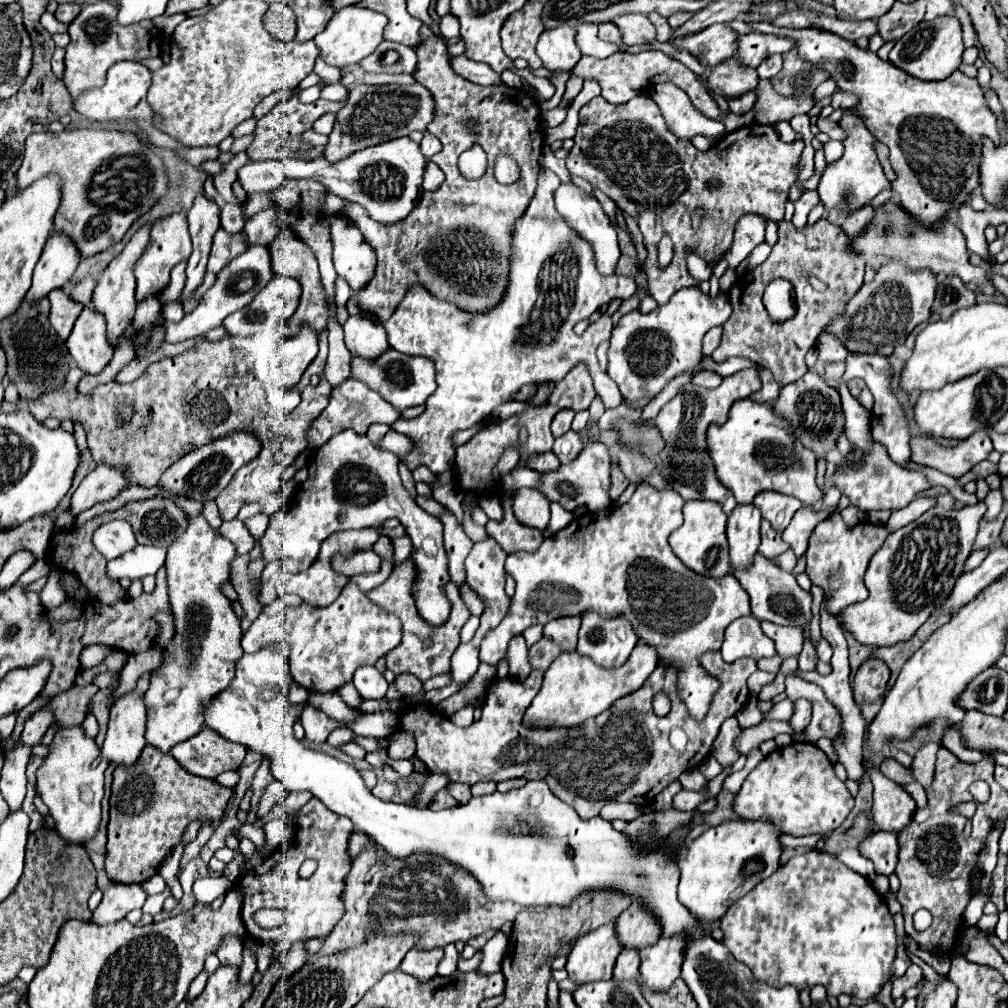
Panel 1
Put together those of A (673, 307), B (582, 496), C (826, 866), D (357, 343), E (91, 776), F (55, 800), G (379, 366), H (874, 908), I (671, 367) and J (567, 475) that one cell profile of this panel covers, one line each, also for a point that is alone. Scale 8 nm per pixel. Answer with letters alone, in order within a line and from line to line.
A I
B J
C H
D
E F
G

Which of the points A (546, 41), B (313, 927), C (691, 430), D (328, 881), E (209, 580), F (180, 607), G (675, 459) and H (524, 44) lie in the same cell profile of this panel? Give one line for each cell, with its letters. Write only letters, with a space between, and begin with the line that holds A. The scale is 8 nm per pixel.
A
B D
C G
E F
H

